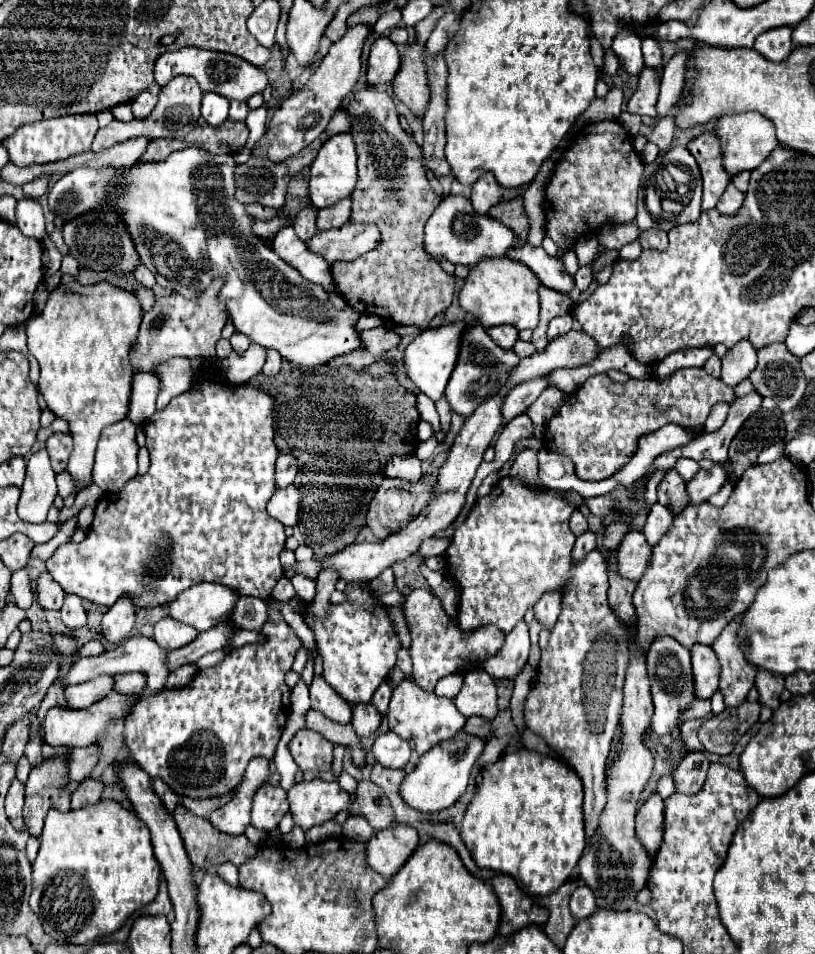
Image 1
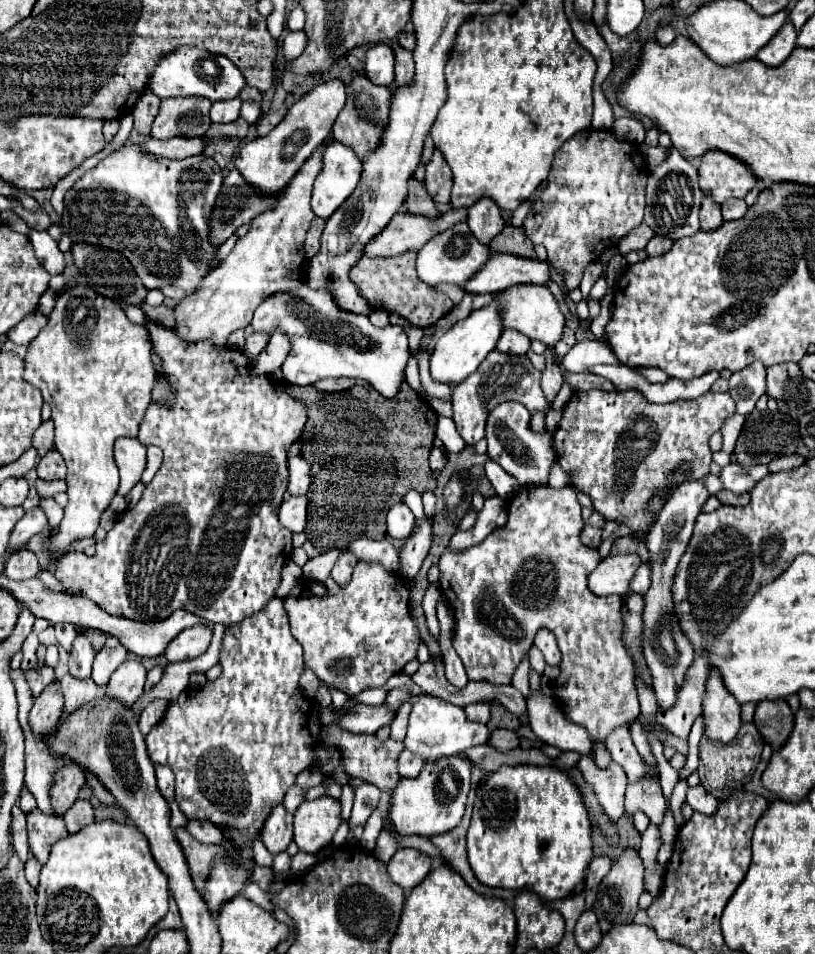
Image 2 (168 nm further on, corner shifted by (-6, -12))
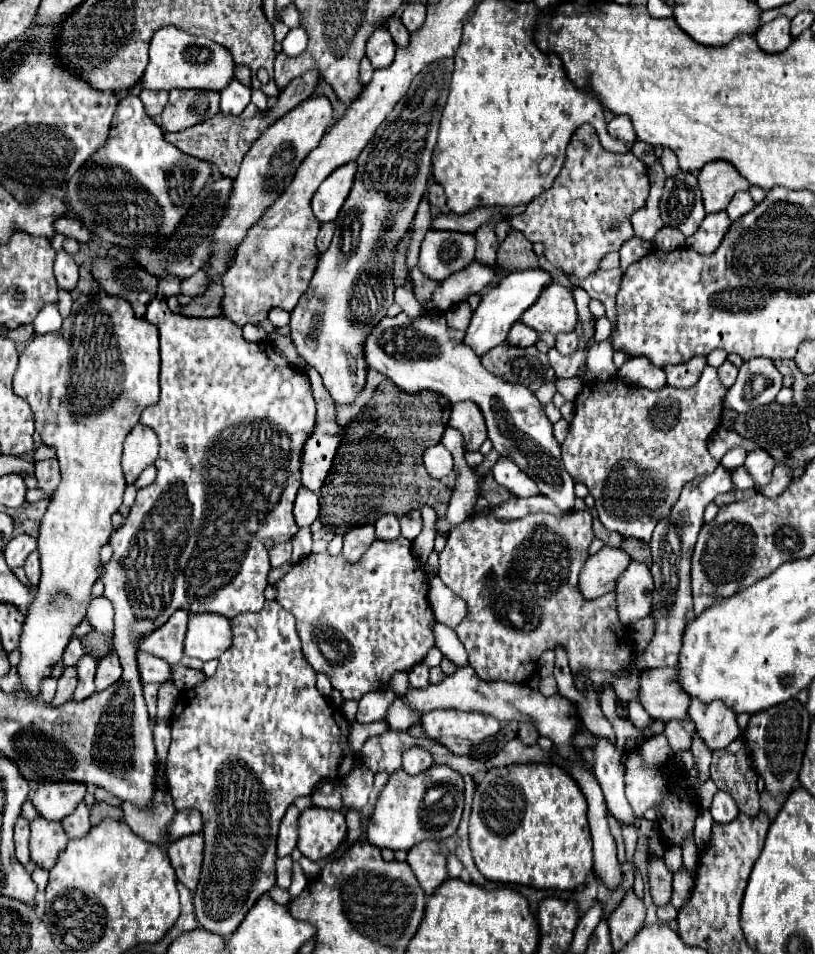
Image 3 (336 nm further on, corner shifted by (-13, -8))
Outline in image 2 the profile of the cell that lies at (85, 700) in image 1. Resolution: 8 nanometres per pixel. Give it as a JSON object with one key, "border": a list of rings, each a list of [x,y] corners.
{"border":[[[138,660],[122,662],[112,674],[110,682],[104,686],[104,696],[114,698],[124,706],[132,706],[144,692],[144,678],[146,668]]]}

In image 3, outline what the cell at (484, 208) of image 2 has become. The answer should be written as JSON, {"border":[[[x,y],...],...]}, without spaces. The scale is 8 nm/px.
{"border":[[[481,226],[481,230],[475,232],[477,238],[477,250],[475,250],[475,260],[493,266],[495,264],[495,252],[497,252],[497,238],[493,232],[493,226]]]}

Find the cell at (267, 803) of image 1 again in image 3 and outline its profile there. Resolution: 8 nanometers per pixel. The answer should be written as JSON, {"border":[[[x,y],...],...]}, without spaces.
{"border":[[[289,806],[281,820],[279,828],[279,838],[277,838],[277,856],[289,856],[293,848],[297,846],[297,820],[299,820],[299,810],[295,806]]]}

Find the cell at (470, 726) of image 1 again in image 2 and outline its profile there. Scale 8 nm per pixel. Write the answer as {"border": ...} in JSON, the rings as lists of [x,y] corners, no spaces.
{"border":[[[496,728],[496,730],[492,730],[492,732],[490,732],[488,744],[490,744],[490,746],[496,746],[496,750],[510,752],[510,750],[518,748],[518,736],[516,736],[512,730]]]}

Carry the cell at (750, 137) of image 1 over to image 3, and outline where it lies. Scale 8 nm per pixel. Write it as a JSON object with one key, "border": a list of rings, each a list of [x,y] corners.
{"border":[[[709,162],[709,166],[701,168],[697,180],[707,214],[725,210],[735,192],[749,190],[751,186],[733,166],[729,166],[729,162]]]}

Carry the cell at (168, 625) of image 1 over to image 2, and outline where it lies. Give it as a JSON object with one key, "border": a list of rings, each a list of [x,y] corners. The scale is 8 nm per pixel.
{"border":[[[192,626],[182,630],[182,634],[178,634],[170,646],[166,648],[164,656],[170,664],[174,662],[184,662],[184,660],[192,660],[198,658],[200,654],[206,652],[208,644],[212,638],[212,628],[210,626]]]}

